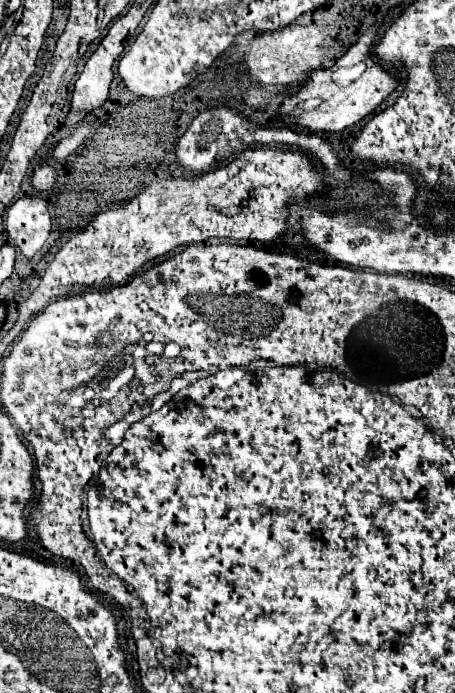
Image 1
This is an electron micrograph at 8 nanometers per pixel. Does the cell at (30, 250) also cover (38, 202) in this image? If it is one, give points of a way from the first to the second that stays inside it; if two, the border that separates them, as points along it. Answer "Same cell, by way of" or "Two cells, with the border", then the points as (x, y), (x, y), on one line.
Same cell, by way of (30, 249), (27, 216)

